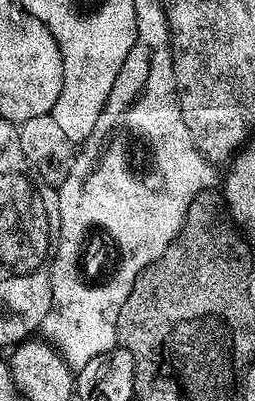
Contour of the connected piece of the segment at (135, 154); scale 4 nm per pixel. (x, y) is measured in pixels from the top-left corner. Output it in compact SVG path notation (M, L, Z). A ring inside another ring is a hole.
M149 20L149 24L141 24L141 40L145 40L145 44L131 46L131 50L115 78L115 86L111 86L111 94L99 114L99 122L95 122L95 130L91 130L89 137L80 144L79 151L68 165L60 188L55 192L55 196L57 196L55 228L56 231L57 228L61 231L61 237L58 240L56 237L55 255L52 257L51 267L48 269L53 308L47 314L43 332L56 346L60 355L68 361L70 368L74 370L87 366L87 362L91 362L91 358L99 358L99 354L107 354L112 348L118 347L117 319L119 310L123 310L123 302L127 302L127 294L131 294L131 286L135 286L135 278L139 278L139 274L146 266L155 262L155 258L159 258L159 254L163 254L163 250L167 250L169 243L179 234L179 230L183 226L183 218L187 214L187 206L191 206L191 202L202 192L214 187L214 165L210 164L194 147L191 136L187 134L187 126L183 126L181 107L177 105L177 80L173 76L173 50L172 47L165 46L165 29L167 28L161 28L161 24L153 24L153 20ZM121 184L125 184L125 193L121 196L120 204L117 201L117 191L120 190Z

